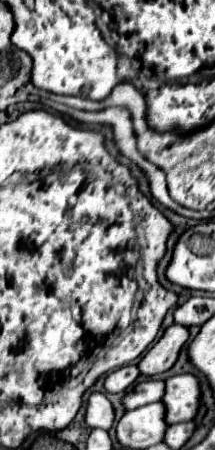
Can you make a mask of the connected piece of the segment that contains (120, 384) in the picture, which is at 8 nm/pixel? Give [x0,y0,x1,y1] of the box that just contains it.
[104,363,140,393]

